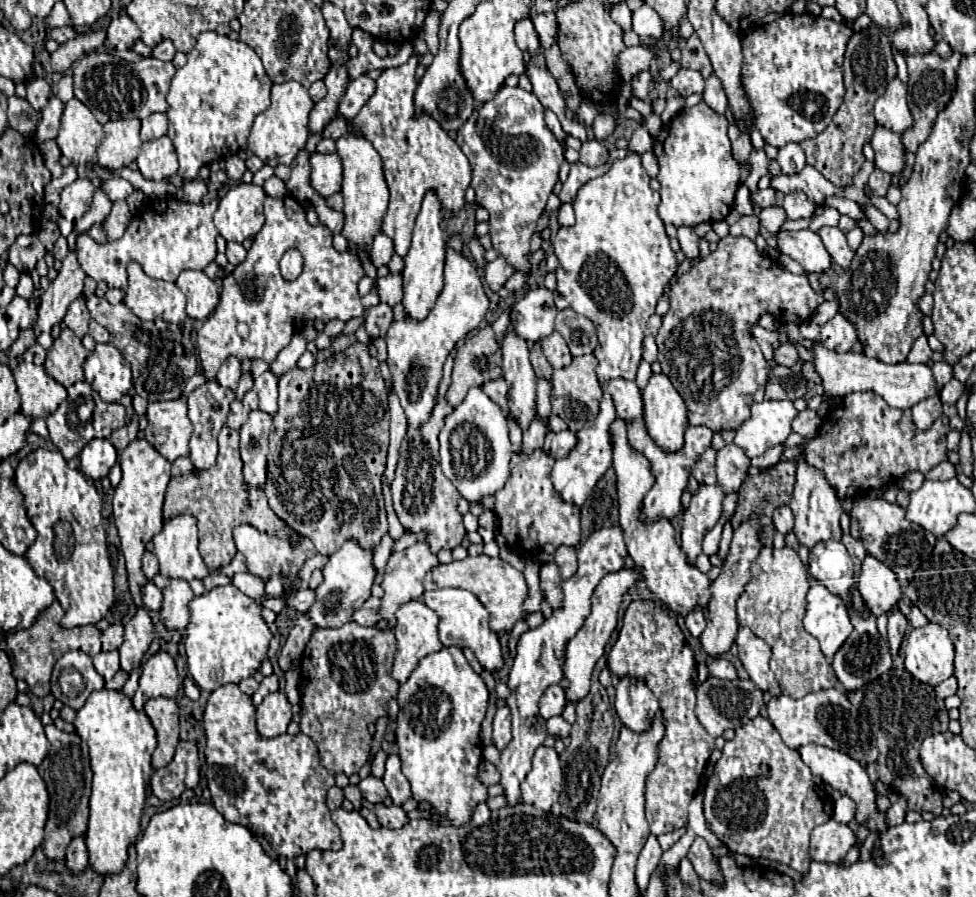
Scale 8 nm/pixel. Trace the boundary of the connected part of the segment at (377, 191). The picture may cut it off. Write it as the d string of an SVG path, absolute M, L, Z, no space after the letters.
M354 134L342 136L336 140L338 156L342 160L342 196L344 196L344 230L342 236L348 240L348 248L354 254L360 254L360 250L366 250L370 254L372 240L376 234L380 234L382 218L386 216L388 208L388 186L382 174L382 160L374 146L366 138L358 138Z

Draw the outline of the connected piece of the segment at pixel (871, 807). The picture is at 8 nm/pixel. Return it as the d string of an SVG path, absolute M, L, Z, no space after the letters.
M806 744L798 752L800 752L802 760L810 766L810 770L812 770L814 776L820 776L824 784L830 784L834 790L840 790L842 794L846 794L848 798L854 800L854 804L856 804L856 812L854 812L856 818L854 820L858 824L866 824L868 830L878 836L878 840L874 844L874 850L872 850L872 858L874 858L874 862L878 862L878 866L882 866L882 862L886 862L886 860L882 858L882 850L880 850L878 842L880 842L880 836L886 834L888 824L886 824L886 812L882 812L882 810L876 808L876 796L878 796L878 792L874 788L874 782L868 778L866 770L856 760L852 760L848 754L842 754L838 750L830 750L826 746Z

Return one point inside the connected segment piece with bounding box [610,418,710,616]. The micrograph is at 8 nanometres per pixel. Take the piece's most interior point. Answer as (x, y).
(651, 543)

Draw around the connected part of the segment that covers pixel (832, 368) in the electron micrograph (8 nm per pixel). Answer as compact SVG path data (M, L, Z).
M814 340L814 346L810 348L810 352L814 354L812 364L816 374L822 378L826 396L845 396L853 392L874 390L892 408L912 408L920 400L938 394L938 386L936 386L932 368L928 364L910 364L910 362L884 364L864 354L854 354L854 352L838 354L838 352L826 350L820 340Z

